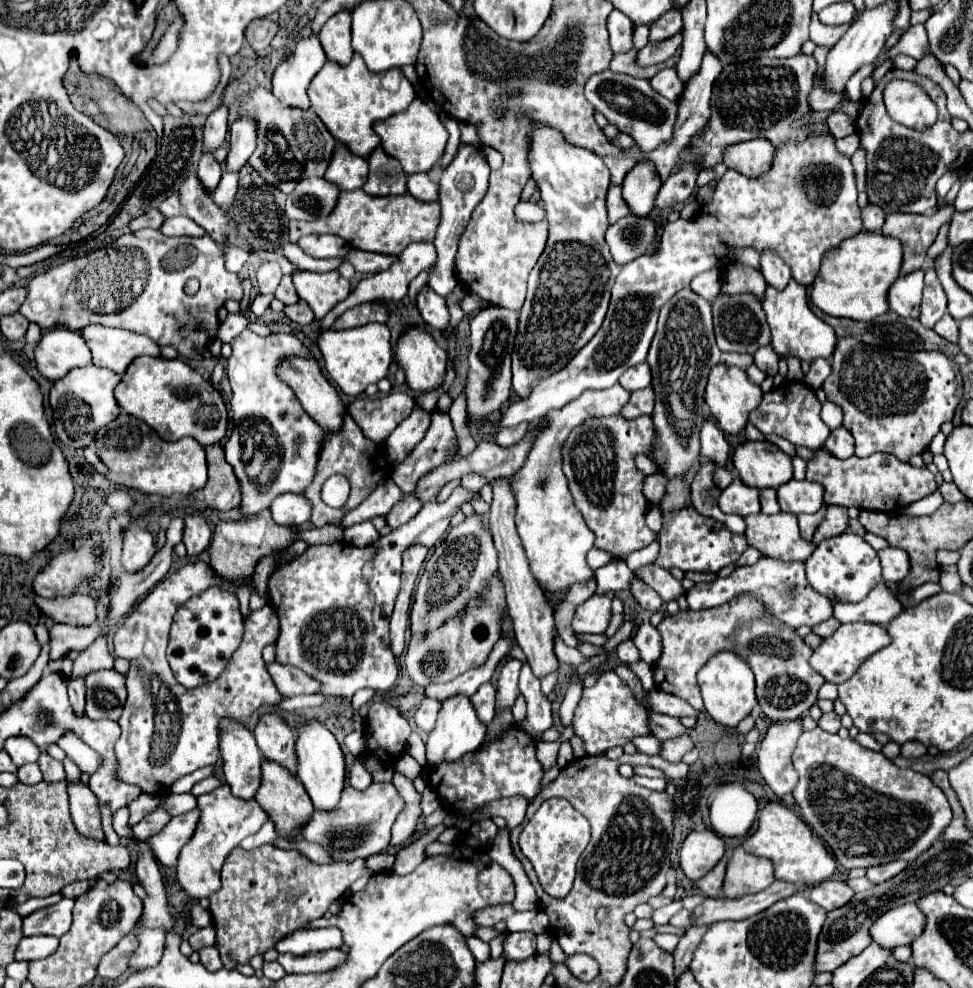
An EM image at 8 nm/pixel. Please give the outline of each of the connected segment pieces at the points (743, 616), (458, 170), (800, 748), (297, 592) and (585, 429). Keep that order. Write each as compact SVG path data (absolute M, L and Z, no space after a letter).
M737 597L737 601L727 601L717 609L669 615L657 625L657 629L663 637L663 655L653 667L655 683L661 691L683 697L697 711L703 711L703 701L695 679L697 671L717 651L733 651L733 641L735 651L743 651L743 659L755 673L757 703L773 721L801 719L817 701L817 691L825 683L825 679L809 665L809 655L813 655L813 649L805 643L805 639L799 637L795 629L789 629L789 625L781 625L781 621L769 617L769 613L761 609L761 601L753 601L753 597Z
M459 145L459 153L455 159L449 163L449 167L443 171L439 179L439 205L441 205L441 221L437 225L437 237L435 237L435 247L437 247L437 261L433 263L433 273L429 275L429 287L441 295L447 297L453 293L457 287L457 275L455 275L455 253L457 253L457 243L459 237L463 235L471 213L475 205L485 197L487 193L487 179L489 179L489 163L483 155L483 151L475 145Z
M823 729L805 731L793 753L793 767L799 773L799 783L793 791L805 823L831 847L841 867L875 867L889 861L915 861L925 849L929 849L953 819L951 805L945 793L923 773L913 769L899 769L883 753L869 751L857 745L853 739L841 739Z
M457 487L451 497L443 503L429 501L421 507L417 517L409 523L401 525L399 529L391 531L385 537L379 537L375 543L367 547L355 547L349 543L331 543L331 545L317 545L307 547L303 555L293 559L287 565L277 567L269 577L269 605L275 609L279 617L279 637L277 637L277 653L275 661L283 665L299 667L301 671L309 673L315 681L321 681L321 689L317 695L323 695L323 709L337 711L351 701L351 697L359 689L373 689L373 691L389 691L399 675L397 659L389 649L389 619L393 613L393 605L401 585L401 557L409 545L419 543L425 547L433 547L443 533L447 533L451 517L461 509L461 503L471 503L477 497L477 491Z
M613 415L583 421L563 445L563 473L575 505L595 533L595 547L607 551L613 559L625 561L633 551L657 539L657 533L645 523L649 509L649 501L643 495L645 473L635 465L635 455L649 455L649 441L653 441L653 419L649 415L633 421Z

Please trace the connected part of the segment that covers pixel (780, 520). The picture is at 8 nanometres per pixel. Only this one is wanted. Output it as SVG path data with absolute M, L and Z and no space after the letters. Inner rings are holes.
M757 513L745 517L745 523L749 545L757 547L765 557L804 562L815 549L815 544L801 539L795 515Z

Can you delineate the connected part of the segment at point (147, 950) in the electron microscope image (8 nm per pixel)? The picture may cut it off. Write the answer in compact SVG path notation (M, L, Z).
M141 929L139 931L139 947L129 959L131 971L149 969L153 965L159 965L165 945L165 931L163 929Z

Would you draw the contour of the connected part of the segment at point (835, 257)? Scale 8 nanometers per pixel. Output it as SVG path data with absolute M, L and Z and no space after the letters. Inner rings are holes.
M861 231L857 237L849 237L849 241L841 243L841 249L833 249L833 253L821 261L821 273L811 285L813 305L827 315L857 321L873 321L887 313L887 289L899 277L901 253L901 241L883 233Z

